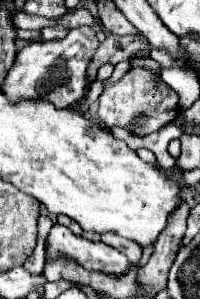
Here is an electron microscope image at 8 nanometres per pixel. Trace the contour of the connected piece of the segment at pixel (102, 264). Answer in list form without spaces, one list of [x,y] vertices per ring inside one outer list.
[[[54,224],[46,240],[46,258],[58,260],[60,256],[70,258],[84,266],[86,270],[96,270],[104,274],[122,274],[130,268],[128,258],[116,248],[104,242],[92,242],[84,236],[76,236],[68,226]]]

